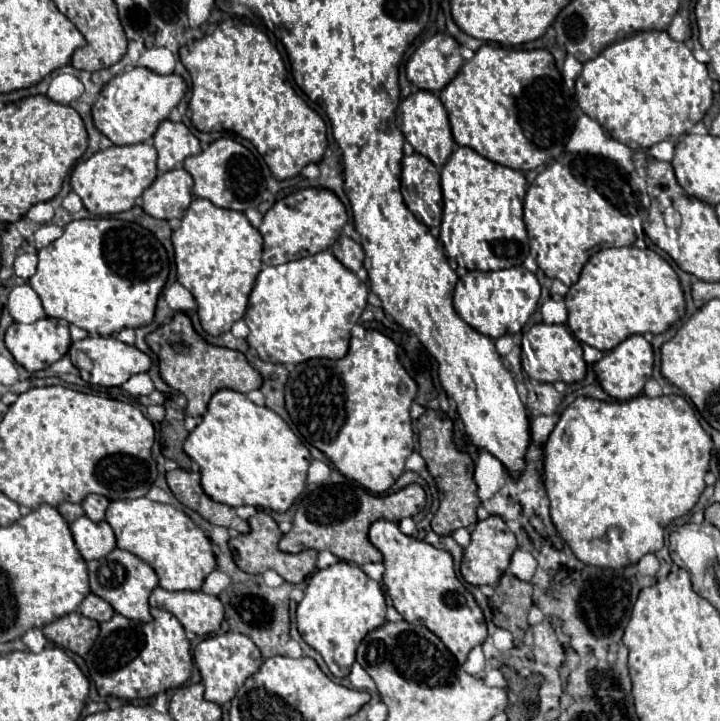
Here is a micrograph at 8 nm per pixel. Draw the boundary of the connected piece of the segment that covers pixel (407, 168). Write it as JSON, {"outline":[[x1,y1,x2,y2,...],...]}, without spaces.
{"outline":[[420,153,402,159,402,197,406,207,426,227,440,227,442,189,438,169]]}

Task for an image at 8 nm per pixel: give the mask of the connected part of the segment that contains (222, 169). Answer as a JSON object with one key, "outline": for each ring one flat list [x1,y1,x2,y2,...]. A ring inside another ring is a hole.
{"outline":[[220,137,208,145,200,155,192,155,184,159,184,169,192,175,194,187,192,195,212,201,216,207,246,211,248,207,260,205,260,191,262,191,262,169,258,159,252,155,250,149,240,145,230,137]]}

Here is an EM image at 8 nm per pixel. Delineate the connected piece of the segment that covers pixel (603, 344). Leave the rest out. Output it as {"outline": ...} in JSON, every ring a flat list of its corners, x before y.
{"outline":[[610,247,594,253,564,301,568,307,566,325,572,335,600,351,614,349,630,335,664,333,686,311,676,271,658,253,636,247]]}

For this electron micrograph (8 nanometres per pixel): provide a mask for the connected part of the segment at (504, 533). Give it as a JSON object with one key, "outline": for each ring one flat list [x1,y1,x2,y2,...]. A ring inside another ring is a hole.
{"outline":[[490,515,488,519,478,521,474,531,472,531,470,545,464,549,464,557,462,557,462,563,460,563,460,573,462,573,464,581,470,583,470,585,478,585,478,587,496,583,502,577,502,573,508,569,514,549,516,549,516,537,506,527,502,517]]}

